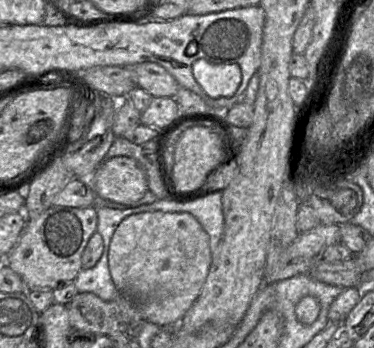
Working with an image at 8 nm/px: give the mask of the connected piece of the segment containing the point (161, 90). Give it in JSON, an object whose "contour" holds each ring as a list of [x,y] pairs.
{"contour":[[[142,62],[132,66],[123,66],[129,69],[135,86],[140,86],[153,97],[174,97],[179,89],[176,79],[161,65],[155,62]]]}

